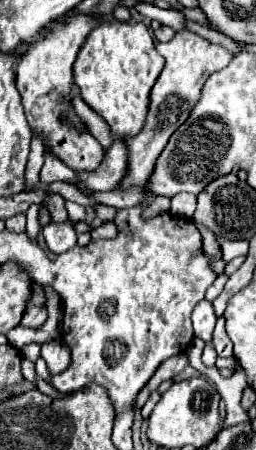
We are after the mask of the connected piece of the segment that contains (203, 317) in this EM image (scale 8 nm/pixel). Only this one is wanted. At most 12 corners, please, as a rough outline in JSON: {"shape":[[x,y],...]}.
{"shape":[[208,300],[192,310],[194,336],[210,342],[216,318]]}

